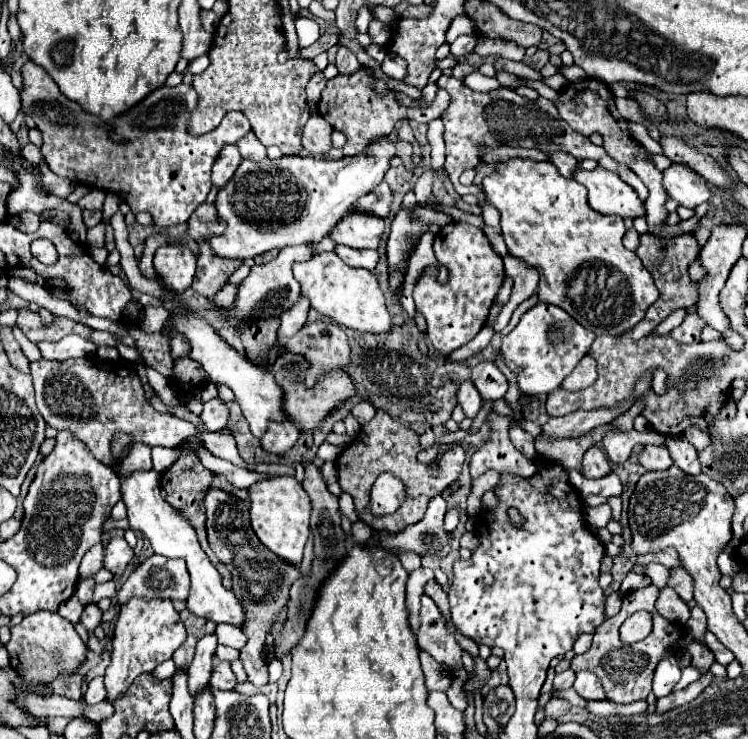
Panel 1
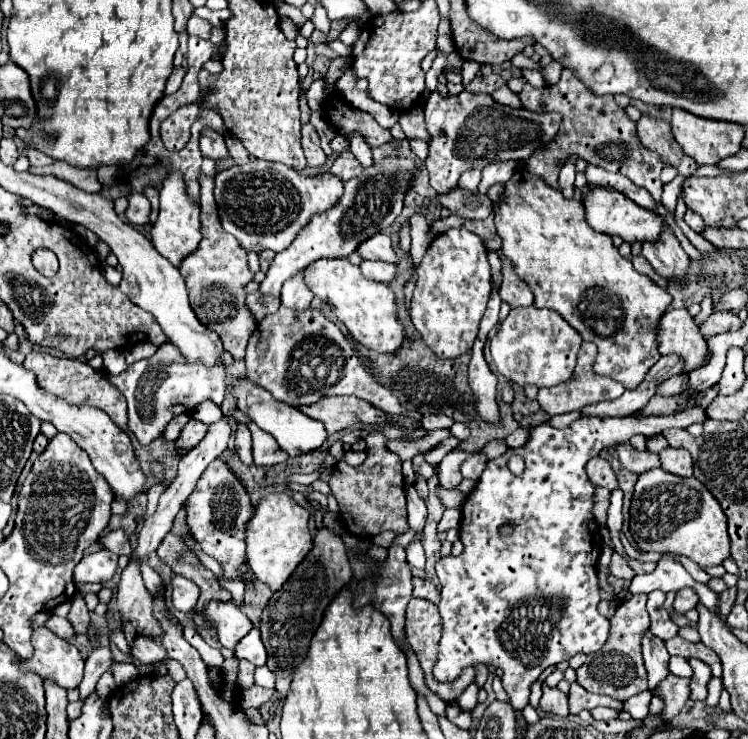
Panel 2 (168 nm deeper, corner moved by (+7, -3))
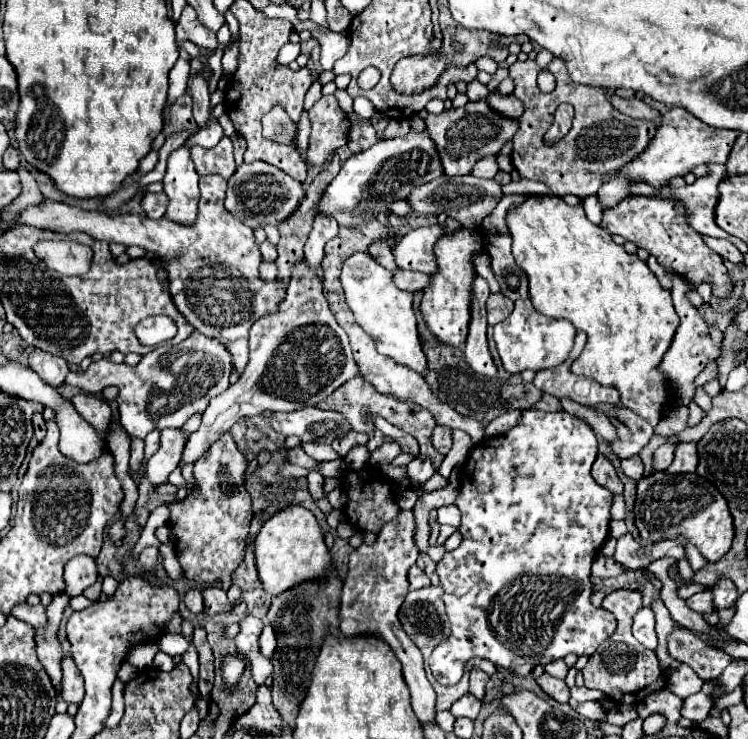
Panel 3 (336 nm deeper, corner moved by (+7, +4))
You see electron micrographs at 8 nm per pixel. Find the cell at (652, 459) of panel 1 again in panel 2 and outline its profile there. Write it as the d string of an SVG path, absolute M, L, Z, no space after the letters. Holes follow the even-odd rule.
M618 443L618 445L614 445L614 449L616 449L616 453L618 453L620 465L622 465L624 469L636 473L636 475L660 467L660 459L658 459L656 453L650 453L650 451L638 453L636 449L630 447L630 443Z

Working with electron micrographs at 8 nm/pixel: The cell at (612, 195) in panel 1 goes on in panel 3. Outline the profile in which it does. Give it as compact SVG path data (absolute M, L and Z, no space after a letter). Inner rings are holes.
M646 196L626 198L626 202L620 202L614 210L602 212L602 228L606 228L610 234L620 234L622 238L634 242L638 248L646 248L666 270L682 274L692 286L710 282L716 296L726 296L732 290L732 282L722 258L714 254L714 250L702 242L700 234L686 224L684 208L670 200Z

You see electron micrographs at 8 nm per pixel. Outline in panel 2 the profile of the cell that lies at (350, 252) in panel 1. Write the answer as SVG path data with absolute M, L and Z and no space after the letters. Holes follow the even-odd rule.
M364 261L364 263L360 263L360 269L362 269L362 273L366 273L366 277L386 283L386 285L392 283L398 275L398 269L394 265L382 263L382 261Z

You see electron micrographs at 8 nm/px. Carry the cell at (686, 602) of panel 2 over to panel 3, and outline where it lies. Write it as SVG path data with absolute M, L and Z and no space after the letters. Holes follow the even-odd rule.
M702 590L702 592L694 594L694 596L690 596L690 598L686 600L686 604L688 604L694 612L700 612L700 614L704 614L704 612L714 612L714 610L716 610L714 604L712 604L712 594L710 594L710 590Z

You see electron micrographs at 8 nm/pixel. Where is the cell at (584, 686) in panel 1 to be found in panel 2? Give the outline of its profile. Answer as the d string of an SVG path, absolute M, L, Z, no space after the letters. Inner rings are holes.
M572 683L570 687L570 713L578 715L584 709L594 709L594 707L612 707L616 711L622 711L622 703L616 699L610 699L606 695L596 695L596 693L588 693L586 689L582 689L578 683Z

